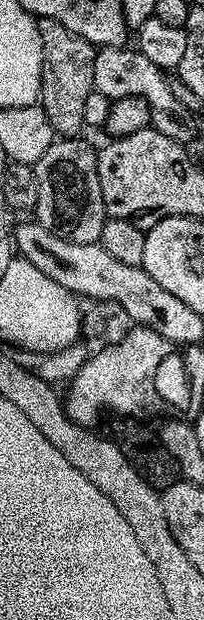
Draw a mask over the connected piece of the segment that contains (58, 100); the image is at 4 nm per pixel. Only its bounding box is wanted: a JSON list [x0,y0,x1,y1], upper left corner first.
[37,17,96,136]

